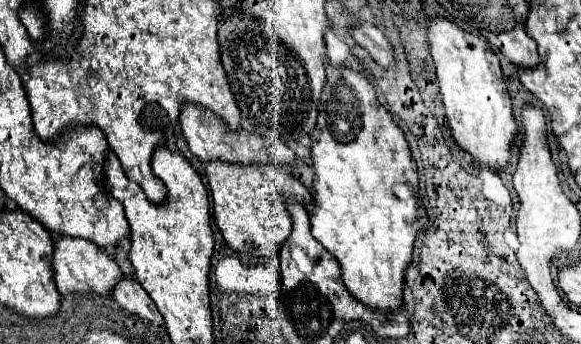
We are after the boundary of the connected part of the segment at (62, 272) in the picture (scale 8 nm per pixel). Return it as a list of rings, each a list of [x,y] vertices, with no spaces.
[[[56,237],[54,249],[56,253],[52,259],[52,267],[54,267],[56,287],[62,297],[74,295],[74,293],[82,293],[82,295],[96,293],[102,297],[110,297],[116,283],[122,281],[122,269],[114,263],[108,251],[96,249],[96,245],[90,241],[74,239],[74,237]]]

